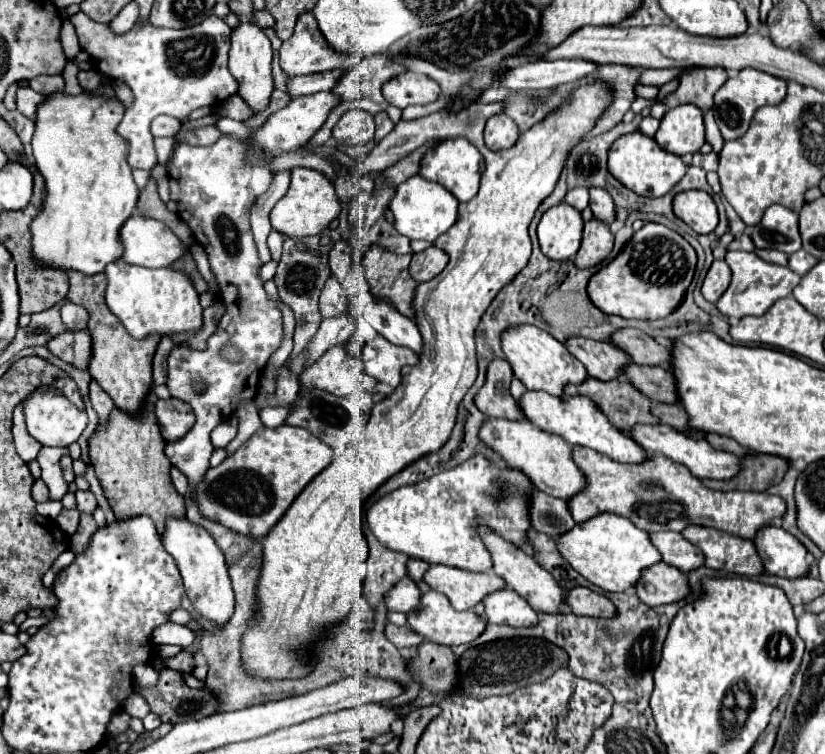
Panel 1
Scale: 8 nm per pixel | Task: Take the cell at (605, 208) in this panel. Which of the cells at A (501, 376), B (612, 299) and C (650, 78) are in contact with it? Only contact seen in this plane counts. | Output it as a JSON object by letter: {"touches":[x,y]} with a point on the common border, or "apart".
{"A":"apart","B":"apart","C":"apart"}

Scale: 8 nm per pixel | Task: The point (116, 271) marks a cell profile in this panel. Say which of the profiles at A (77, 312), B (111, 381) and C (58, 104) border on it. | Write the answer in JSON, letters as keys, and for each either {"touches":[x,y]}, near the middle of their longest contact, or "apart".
{"A":"apart","B":{"touches":[118,317]},"C":{"touches":[110,262]}}

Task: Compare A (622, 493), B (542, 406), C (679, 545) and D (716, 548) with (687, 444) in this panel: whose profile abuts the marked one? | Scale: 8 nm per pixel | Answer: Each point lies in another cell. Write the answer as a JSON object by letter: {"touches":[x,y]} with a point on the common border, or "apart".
{"A":{"touches":[678,463]},"B":{"touches":[639,445]},"C":"apart","D":"apart"}

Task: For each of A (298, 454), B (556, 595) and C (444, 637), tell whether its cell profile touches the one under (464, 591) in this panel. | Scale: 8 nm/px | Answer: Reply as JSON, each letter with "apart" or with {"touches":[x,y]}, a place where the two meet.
{"A":"apart","B":{"touches":[500,577]},"C":{"touches":[450,601]}}

